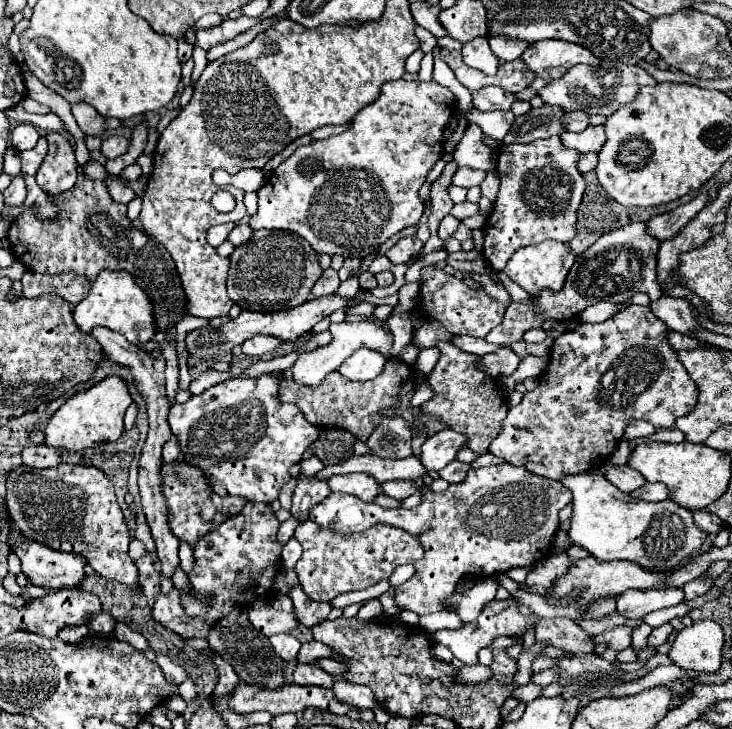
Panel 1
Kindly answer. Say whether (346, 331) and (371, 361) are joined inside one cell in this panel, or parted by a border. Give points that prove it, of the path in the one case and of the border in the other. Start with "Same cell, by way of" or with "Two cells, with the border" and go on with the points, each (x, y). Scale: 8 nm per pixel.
Two cells, with the border (337, 371), (339, 366), (351, 354), (354, 354), (361, 348), (370, 348), (384, 355), (386, 359)

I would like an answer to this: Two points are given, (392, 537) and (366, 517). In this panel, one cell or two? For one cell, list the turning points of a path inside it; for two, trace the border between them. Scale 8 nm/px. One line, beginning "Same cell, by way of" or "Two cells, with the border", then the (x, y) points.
Two cells, with the border (329, 529), (343, 534), (350, 534), (368, 530), (376, 524), (388, 524), (403, 528), (423, 546), (423, 557), (418, 562), (415, 562), (414, 565)

